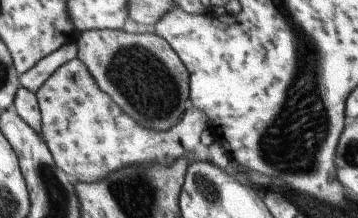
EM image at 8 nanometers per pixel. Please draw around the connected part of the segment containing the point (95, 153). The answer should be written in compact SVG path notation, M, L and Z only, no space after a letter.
M79 57L67 62L49 77L37 91L43 123L43 139L49 150L71 180L75 182L101 182L114 172L134 164L165 164L187 158L199 162L197 146L201 135L211 125L209 116L194 106L186 110L179 124L169 132L149 130L137 124L109 94L101 90L87 64Z

